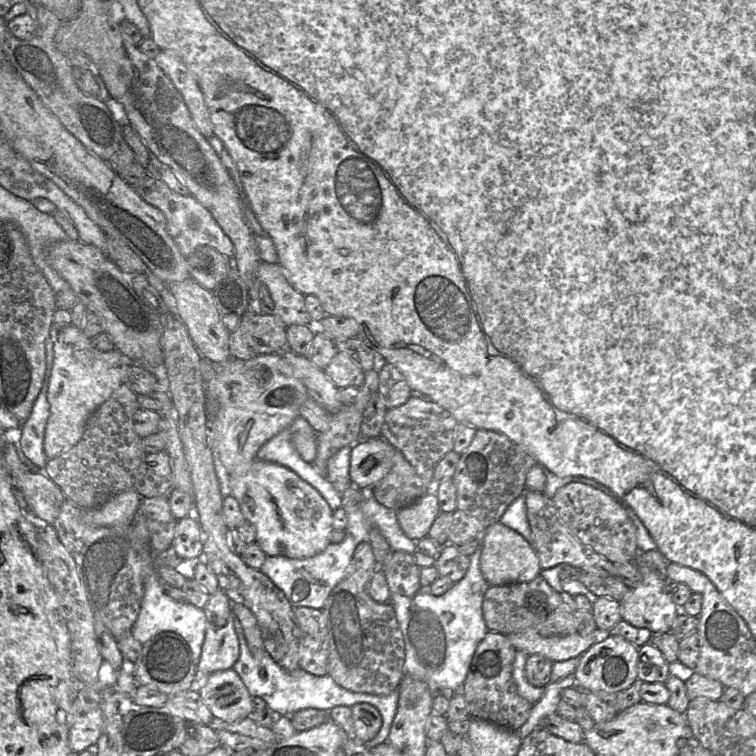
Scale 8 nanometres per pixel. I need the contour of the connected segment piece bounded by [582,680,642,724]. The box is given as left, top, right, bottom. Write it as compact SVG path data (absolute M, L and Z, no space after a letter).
M639 680L630 687L614 692L591 692L582 690L583 707L588 711L595 724L612 720L621 711L640 703Z

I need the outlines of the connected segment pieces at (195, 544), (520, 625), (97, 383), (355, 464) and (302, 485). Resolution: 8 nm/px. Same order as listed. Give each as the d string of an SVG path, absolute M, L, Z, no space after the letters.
M194 514L178 520L171 548L186 563L202 560L202 531Z
M541 575L530 582L490 586L484 594L482 612L488 631L505 635L522 631L535 631L543 637L577 633L573 614Z
M72 324L59 330L54 344L54 362L47 394L50 404L44 436L47 459L67 452L81 440L91 415L125 382L130 363L116 349L107 352L95 349L82 329Z
M382 437L359 440L351 446L349 475L352 484L370 490L390 470L393 447Z
M255 459L244 475L227 478L225 489L239 503L245 519L255 526L255 543L267 556L308 558L331 543L334 511L313 486L289 468Z

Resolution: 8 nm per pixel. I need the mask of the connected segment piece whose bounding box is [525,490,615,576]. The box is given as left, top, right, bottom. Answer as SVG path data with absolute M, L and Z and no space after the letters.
M527 490L525 496L526 514L532 533L531 547L539 558L541 569L568 564L580 572L614 576L615 564L585 546L564 526L550 498L534 490Z

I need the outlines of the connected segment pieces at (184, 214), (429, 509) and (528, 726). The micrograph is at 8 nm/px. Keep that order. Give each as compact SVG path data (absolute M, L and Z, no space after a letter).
M148 174L139 183L131 186L143 200L162 211L166 219L168 233L185 258L191 255L197 247L207 245L233 261L235 249L231 239L224 233L212 214L193 196L179 195L158 176Z
M433 490L396 512L403 533L414 541L428 536L429 530L440 514L438 499Z
M574 674L568 675L557 682L547 684L544 687L543 696L533 705L529 718L517 731L519 737L524 739L540 726L545 717L556 713L562 690L572 687L577 687Z

